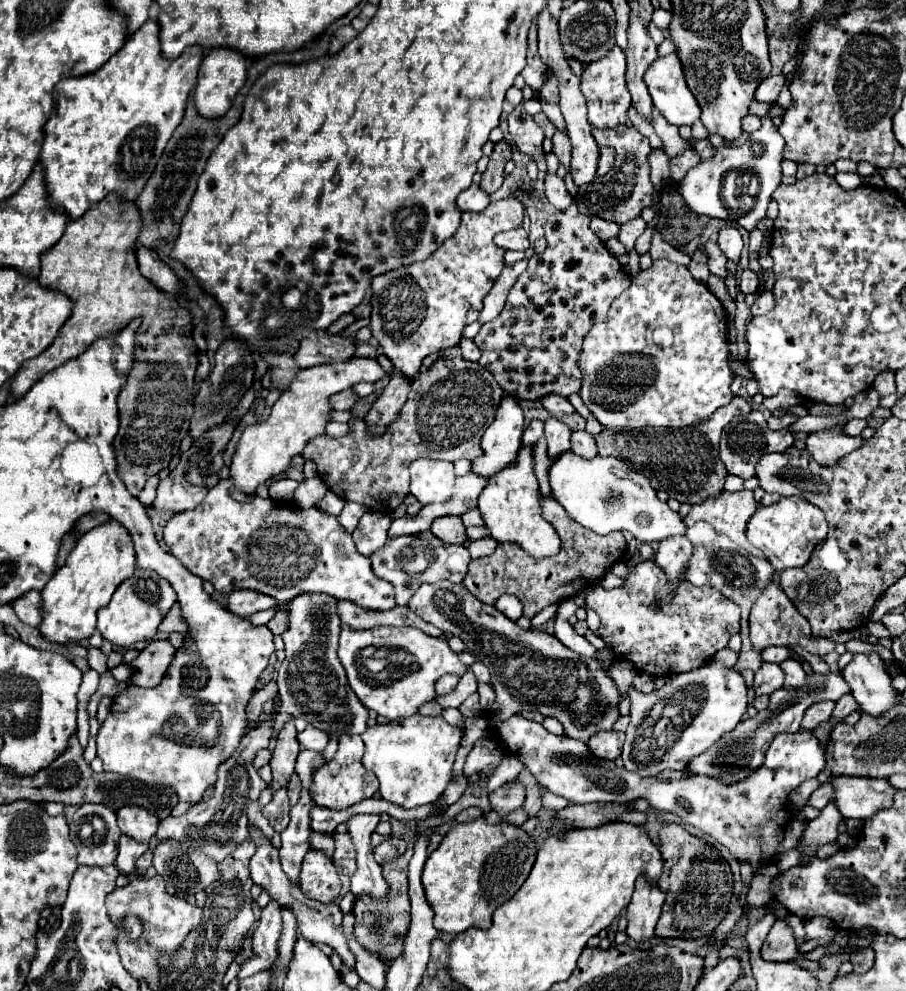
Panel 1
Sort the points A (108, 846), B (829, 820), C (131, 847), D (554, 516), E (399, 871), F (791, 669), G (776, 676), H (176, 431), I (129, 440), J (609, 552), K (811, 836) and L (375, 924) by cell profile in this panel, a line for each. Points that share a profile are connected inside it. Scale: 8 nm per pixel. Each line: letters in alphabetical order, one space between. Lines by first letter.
A
B K
C
D J
E L
F
G
H I

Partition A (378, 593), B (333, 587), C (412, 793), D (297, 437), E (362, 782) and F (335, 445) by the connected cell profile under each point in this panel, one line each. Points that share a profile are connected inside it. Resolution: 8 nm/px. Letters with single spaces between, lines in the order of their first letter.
A B
C
D
E
F

